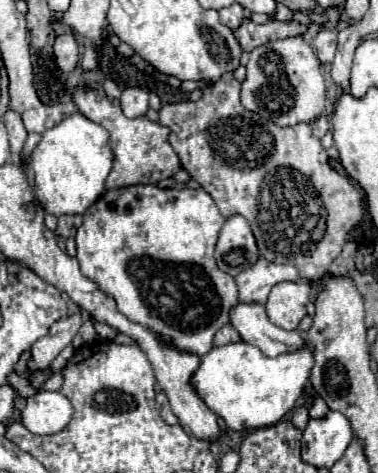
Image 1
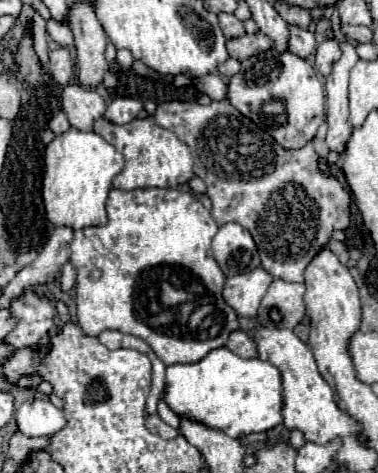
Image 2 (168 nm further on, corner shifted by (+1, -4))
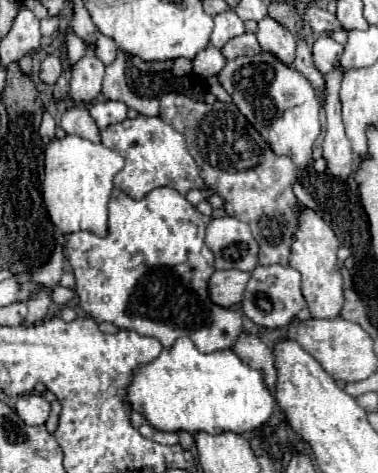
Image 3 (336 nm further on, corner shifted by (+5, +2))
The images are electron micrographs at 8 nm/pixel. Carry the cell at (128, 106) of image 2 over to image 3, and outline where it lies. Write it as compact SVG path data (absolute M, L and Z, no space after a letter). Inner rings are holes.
M96 101L90 107L90 115L94 117L94 121L100 129L104 129L112 123L124 121L126 113L128 113L128 107L122 101Z

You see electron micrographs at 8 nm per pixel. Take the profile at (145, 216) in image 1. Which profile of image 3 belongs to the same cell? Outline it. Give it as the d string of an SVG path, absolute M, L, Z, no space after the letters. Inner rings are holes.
M158 187L142 199L128 197L122 189L112 189L108 203L108 235L100 237L90 231L70 233L66 255L76 277L76 295L80 307L96 323L108 321L120 329L158 339L166 349L178 337L190 337L202 353L230 349L242 333L242 315L234 309L220 307L210 301L208 281L214 269L214 255L204 245L204 231L212 217L202 215L176 189Z

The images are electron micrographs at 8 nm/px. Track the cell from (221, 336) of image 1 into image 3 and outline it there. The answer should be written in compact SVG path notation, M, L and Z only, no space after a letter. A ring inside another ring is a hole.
M240 333L240 337L236 339L236 343L232 345L232 351L250 367L254 369L262 369L264 381L270 389L274 389L276 383L276 369L274 369L274 357L272 351L252 333Z

